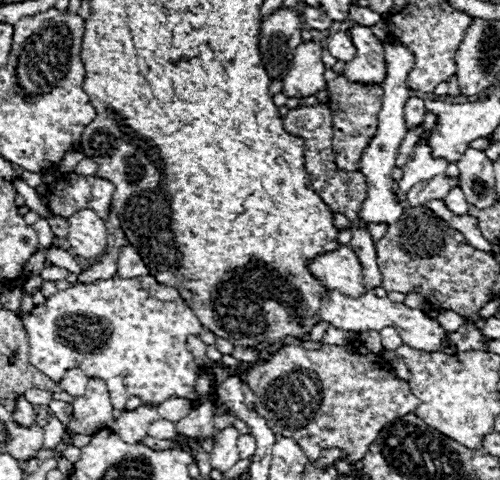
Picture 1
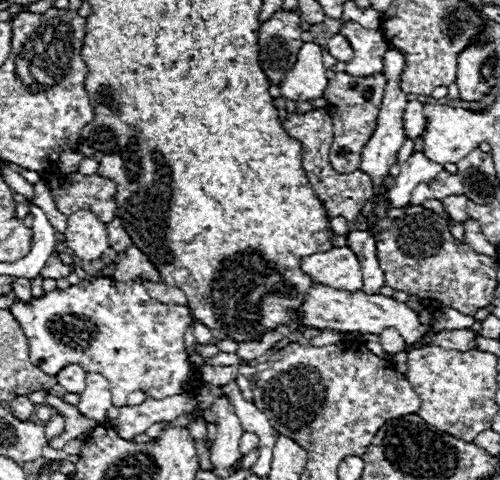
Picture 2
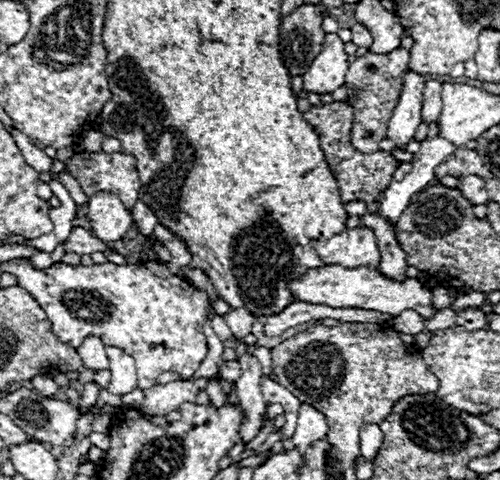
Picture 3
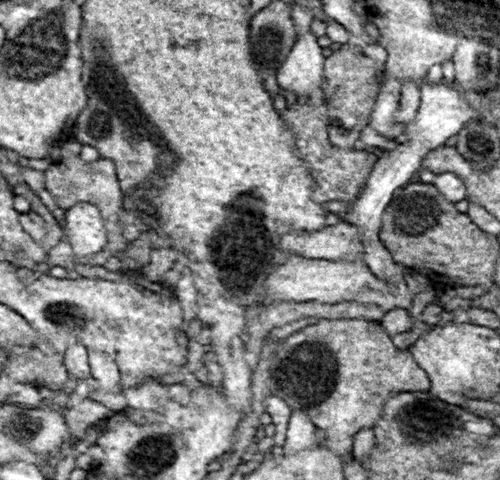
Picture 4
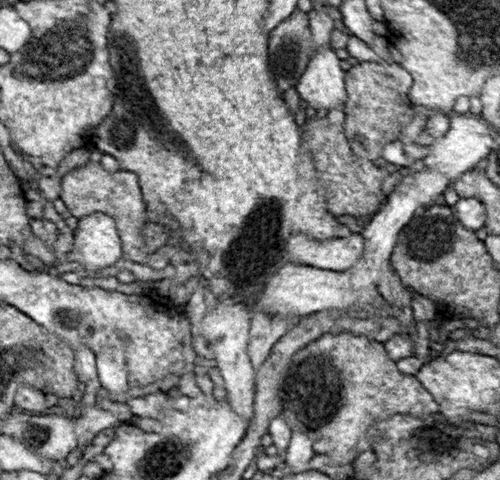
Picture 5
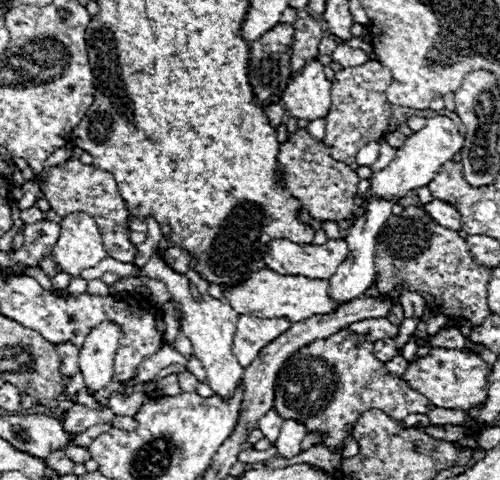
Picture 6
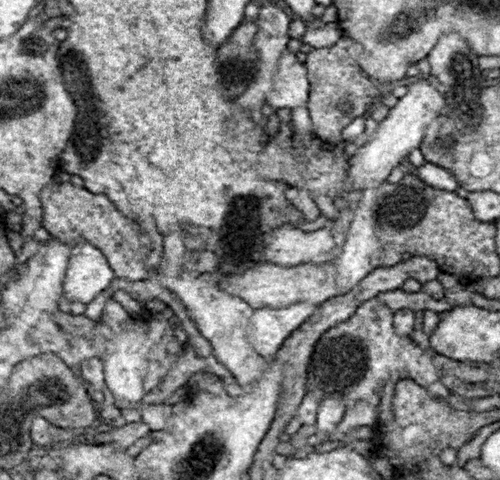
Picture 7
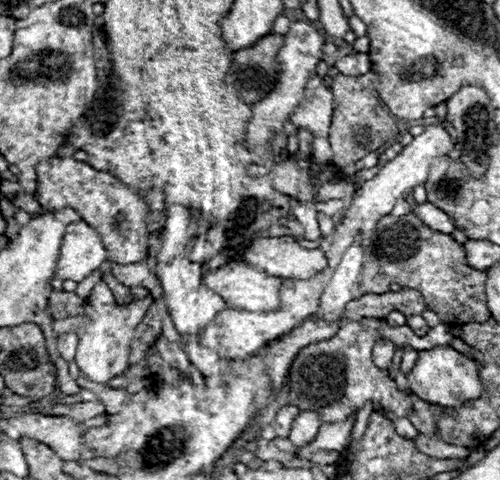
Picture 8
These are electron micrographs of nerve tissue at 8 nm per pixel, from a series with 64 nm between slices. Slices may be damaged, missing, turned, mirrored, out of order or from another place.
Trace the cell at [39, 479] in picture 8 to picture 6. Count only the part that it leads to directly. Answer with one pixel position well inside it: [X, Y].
[58, 461]

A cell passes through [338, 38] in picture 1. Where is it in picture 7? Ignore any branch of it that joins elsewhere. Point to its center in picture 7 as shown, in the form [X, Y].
[330, 33]

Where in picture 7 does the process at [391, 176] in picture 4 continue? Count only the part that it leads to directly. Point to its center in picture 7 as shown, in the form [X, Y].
[353, 265]

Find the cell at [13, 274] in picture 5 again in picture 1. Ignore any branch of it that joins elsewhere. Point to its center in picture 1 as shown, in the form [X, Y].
[112, 330]

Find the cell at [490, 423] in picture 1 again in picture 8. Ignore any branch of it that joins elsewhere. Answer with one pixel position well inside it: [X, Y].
[443, 378]

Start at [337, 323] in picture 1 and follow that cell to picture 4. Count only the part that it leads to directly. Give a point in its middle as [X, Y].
[302, 280]

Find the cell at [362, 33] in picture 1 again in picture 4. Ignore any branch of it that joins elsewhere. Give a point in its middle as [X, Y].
[340, 7]

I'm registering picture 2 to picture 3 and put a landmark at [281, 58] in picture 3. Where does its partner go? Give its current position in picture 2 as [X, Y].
[259, 70]

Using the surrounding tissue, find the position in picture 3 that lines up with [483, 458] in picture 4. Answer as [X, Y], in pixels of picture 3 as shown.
[487, 464]

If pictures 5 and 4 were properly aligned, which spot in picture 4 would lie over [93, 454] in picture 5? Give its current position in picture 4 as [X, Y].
[87, 444]

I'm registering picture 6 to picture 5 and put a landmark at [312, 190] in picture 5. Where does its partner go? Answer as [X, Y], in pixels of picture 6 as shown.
[292, 197]

